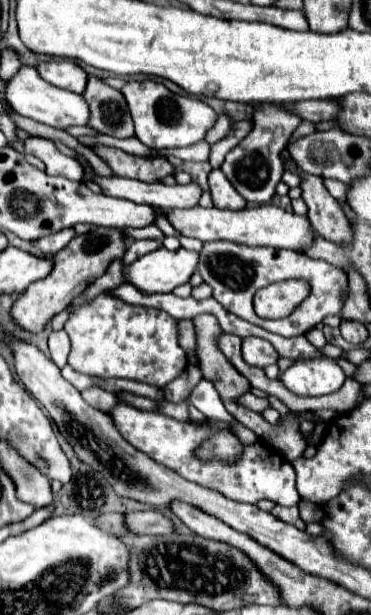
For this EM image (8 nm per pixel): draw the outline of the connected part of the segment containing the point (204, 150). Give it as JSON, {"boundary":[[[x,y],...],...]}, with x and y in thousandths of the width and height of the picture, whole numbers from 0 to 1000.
{"boundary":[[[528,231],[518,237],[501,241],[464,241],[464,244],[442,244],[431,247],[437,254],[480,254],[485,260],[523,260],[523,263],[561,263],[561,250],[566,250],[566,234],[561,231]]]}

